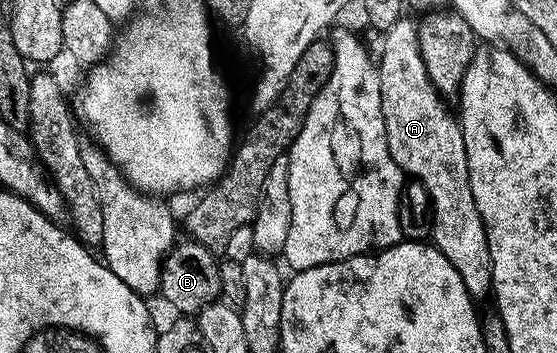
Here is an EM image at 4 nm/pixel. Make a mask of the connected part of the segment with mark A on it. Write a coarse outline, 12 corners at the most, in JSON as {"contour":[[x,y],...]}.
{"contour":[[416,24],[378,56],[390,158],[420,181],[431,243],[473,298],[492,290],[460,121]]}

